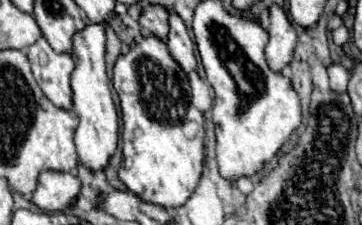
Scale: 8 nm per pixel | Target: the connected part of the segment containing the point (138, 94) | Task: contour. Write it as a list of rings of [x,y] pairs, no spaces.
[[[154,35],[144,37],[130,47],[126,55],[114,65],[114,89],[120,97],[122,109],[122,139],[124,139],[124,161],[120,169],[120,181],[142,201],[154,203],[164,209],[182,207],[194,193],[202,169],[204,169],[204,117],[192,105],[190,83],[180,65],[170,57],[166,43],[160,43]]]

